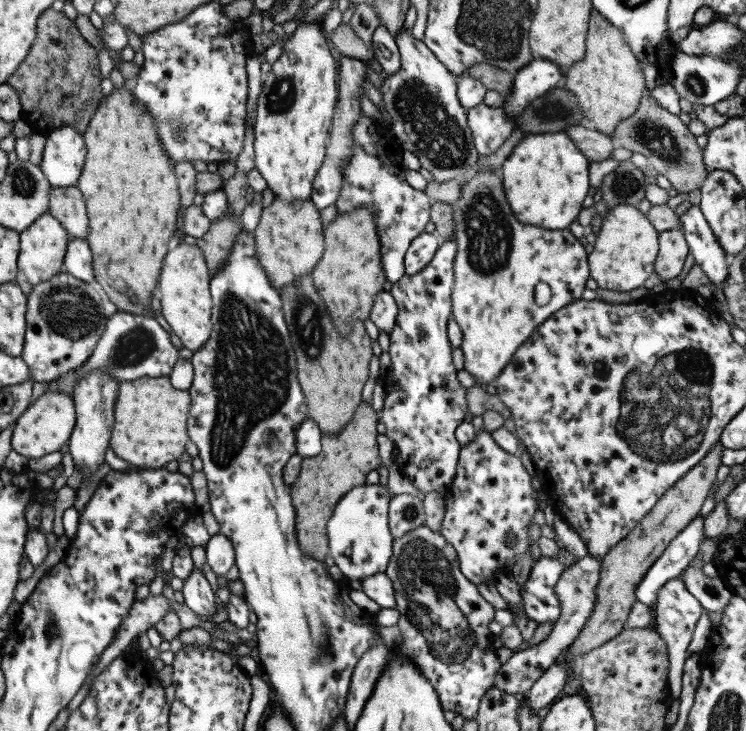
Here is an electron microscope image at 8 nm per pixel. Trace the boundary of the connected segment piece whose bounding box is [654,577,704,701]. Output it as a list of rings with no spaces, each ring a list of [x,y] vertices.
[[[680,577],[669,580],[660,588],[655,605],[656,618],[654,620],[656,620],[656,625],[654,629],[666,643],[670,663],[668,673],[669,691],[674,701],[678,701],[682,690],[682,668],[688,658],[687,648],[691,643],[695,626],[700,620],[704,608],[700,601],[686,588],[685,582]]]

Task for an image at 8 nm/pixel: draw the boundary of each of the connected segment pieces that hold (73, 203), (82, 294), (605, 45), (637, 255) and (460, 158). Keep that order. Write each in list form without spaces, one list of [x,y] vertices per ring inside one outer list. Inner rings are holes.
[[[77,185],[53,188],[49,194],[49,213],[60,221],[64,230],[73,238],[87,238],[89,216],[85,198]]]
[[[61,271],[51,280],[41,282],[27,296],[27,327],[21,357],[29,366],[35,382],[51,382],[77,370],[94,353],[109,316],[117,308],[95,284]]]
[[[593,9],[586,37],[586,50],[582,60],[567,70],[565,88],[577,96],[586,125],[596,134],[609,137],[615,126],[634,114],[641,98],[646,96],[646,81],[638,59],[626,42],[624,33]]]
[[[617,204],[614,208],[608,209],[601,223],[602,228],[593,245],[593,250],[587,256],[590,278],[598,283],[599,288],[608,289],[613,293],[615,291],[628,293],[643,287],[646,280],[655,272],[655,262],[659,251],[659,232],[652,226],[648,217],[632,204]]]
[[[402,27],[395,36],[399,48],[401,65],[398,72],[385,75],[381,88],[383,106],[390,115],[390,127],[404,151],[413,152],[421,162],[421,166],[429,170],[436,182],[448,182],[469,175],[475,168],[481,155],[473,143],[473,134],[467,123],[467,109],[459,101],[457,95],[456,75],[436,58],[436,55],[416,37]]]

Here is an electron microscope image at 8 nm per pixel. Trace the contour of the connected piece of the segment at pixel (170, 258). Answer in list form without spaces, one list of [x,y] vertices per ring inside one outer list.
[[[185,242],[170,248],[164,257],[158,280],[162,322],[167,322],[182,341],[183,348],[196,353],[210,339],[212,332],[210,295],[211,272],[207,267],[203,250]]]

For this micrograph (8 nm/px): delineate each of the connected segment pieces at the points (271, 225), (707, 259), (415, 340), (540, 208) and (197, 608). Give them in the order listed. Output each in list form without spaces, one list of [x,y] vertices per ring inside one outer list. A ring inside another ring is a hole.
[[[275,198],[271,205],[262,209],[258,226],[253,229],[257,259],[266,271],[272,288],[276,288],[278,294],[282,294],[284,288],[288,288],[288,284],[296,284],[300,276],[306,273],[312,275],[316,263],[325,251],[320,210],[315,207],[311,198],[292,204]]]
[[[691,205],[679,216],[679,224],[684,230],[683,235],[689,246],[689,254],[694,256],[696,265],[700,266],[712,280],[714,288],[724,290],[724,280],[728,276],[730,260],[719,245],[701,208]]]
[[[455,234],[448,240],[440,239],[440,245],[433,259],[420,271],[412,276],[404,276],[400,281],[393,282],[390,294],[394,298],[399,312],[395,328],[389,332],[390,373],[392,374],[391,392],[386,391],[380,423],[386,424],[386,436],[393,442],[396,457],[393,461],[414,486],[427,495],[429,492],[445,493],[457,471],[460,449],[463,447],[455,437],[458,429],[470,418],[466,387],[456,377],[456,368],[452,363],[452,346],[448,338],[448,320],[453,314],[452,290],[454,284],[453,264],[457,251]]]
[[[562,130],[528,134],[521,139],[500,170],[504,192],[516,218],[548,230],[564,230],[578,218],[590,190],[590,160]]]
[[[194,569],[192,574],[184,580],[184,605],[200,616],[212,616],[217,613],[216,598],[210,582],[204,572]]]

